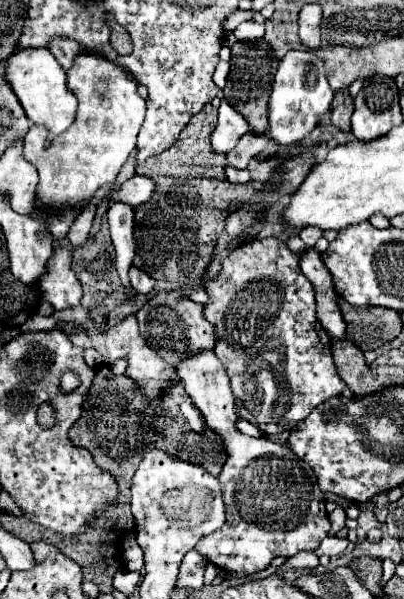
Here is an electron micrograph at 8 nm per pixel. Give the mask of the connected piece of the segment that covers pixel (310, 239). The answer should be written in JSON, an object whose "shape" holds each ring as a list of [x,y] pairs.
{"shape":[[[308,226],[300,231],[299,237],[307,247],[314,247],[317,241],[323,237],[323,230],[317,226]]]}

